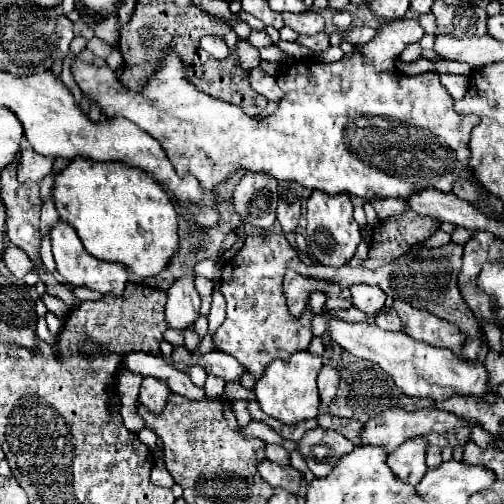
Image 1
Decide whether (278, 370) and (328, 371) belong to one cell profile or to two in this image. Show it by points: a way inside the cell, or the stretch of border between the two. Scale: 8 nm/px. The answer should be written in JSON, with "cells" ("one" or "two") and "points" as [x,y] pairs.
{"cells":"two","points":[[320,412],[319,407],[321,402],[319,397],[319,390],[317,387],[317,377],[320,373],[320,370],[325,365]]}

